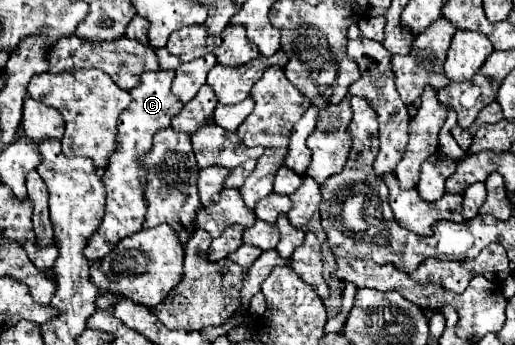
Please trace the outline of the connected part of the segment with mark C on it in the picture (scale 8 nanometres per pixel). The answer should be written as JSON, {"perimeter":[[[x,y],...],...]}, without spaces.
{"perimeter":[[[146,71],[140,77],[140,83],[134,89],[130,89],[132,103],[118,119],[118,137],[116,137],[118,147],[112,153],[110,163],[102,175],[102,181],[106,181],[106,191],[108,191],[106,211],[98,233],[94,235],[94,239],[90,239],[90,245],[86,247],[86,257],[90,257],[90,261],[102,259],[110,249],[114,249],[114,245],[122,237],[140,231],[144,225],[144,217],[148,209],[144,197],[148,171],[140,163],[140,159],[150,151],[152,137],[158,131],[170,127],[170,119],[178,115],[180,109],[184,107],[184,103],[178,101],[178,97],[174,97],[170,91],[172,79],[174,79],[174,71]]]}

